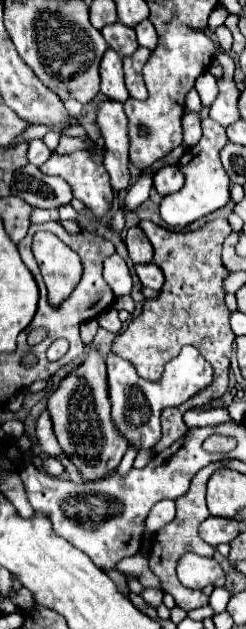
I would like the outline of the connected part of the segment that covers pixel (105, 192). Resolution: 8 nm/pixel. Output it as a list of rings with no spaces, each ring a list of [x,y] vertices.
[[[78,150],[68,156],[52,154],[40,170],[44,174],[64,178],[72,186],[74,198],[84,202],[96,218],[102,218],[108,212],[114,198],[110,176],[102,166],[92,162],[88,150]]]

